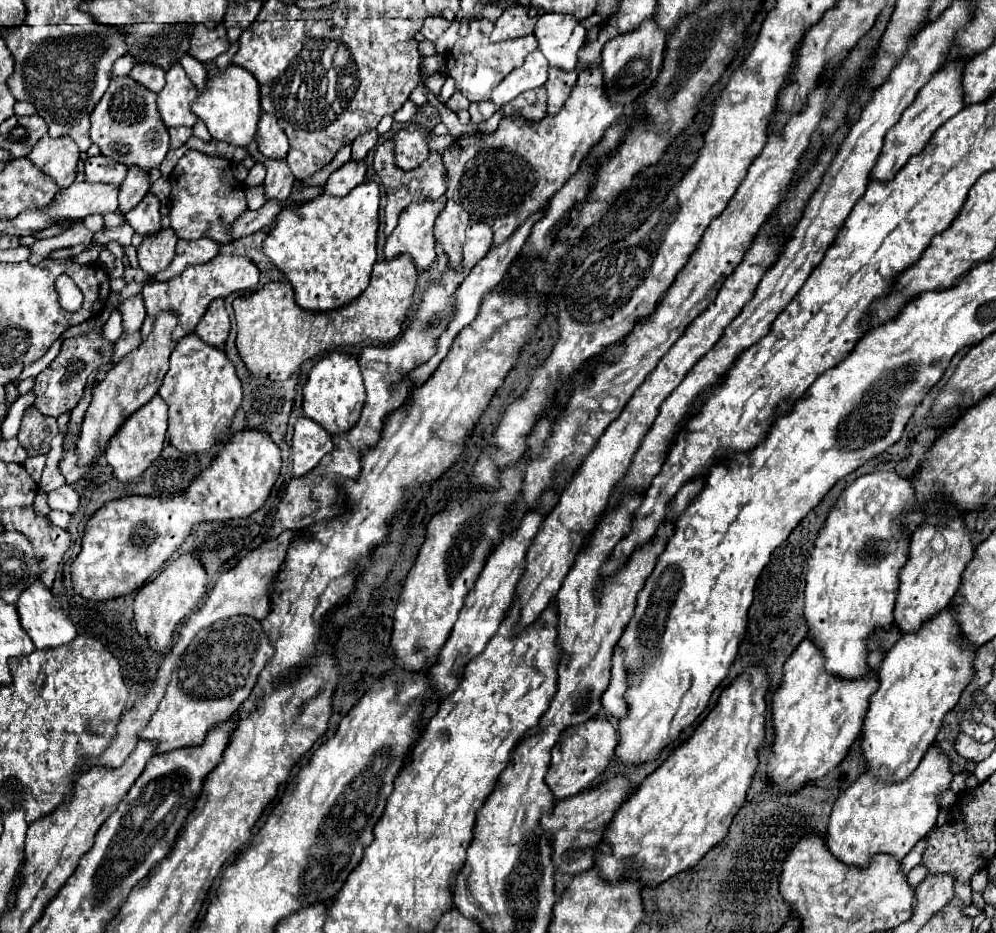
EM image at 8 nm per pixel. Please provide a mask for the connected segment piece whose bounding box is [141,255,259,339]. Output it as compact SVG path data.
M217 255L203 265L187 267L181 275L173 277L167 283L145 285L141 295L143 295L143 301L145 301L147 317L145 317L145 323L141 327L141 337L143 339L149 337L149 333L153 329L153 323L155 323L155 319L161 311L171 311L179 317L179 323L177 323L177 329L173 331L173 337L183 339L183 337L193 333L199 319L203 317L203 313L207 311L207 307L215 299L225 299L235 291L253 289L253 287L257 287L257 283L259 283L259 269L249 259L245 259L241 255Z

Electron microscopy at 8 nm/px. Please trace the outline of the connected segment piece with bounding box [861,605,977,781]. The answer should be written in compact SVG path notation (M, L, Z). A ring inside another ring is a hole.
M951 605L941 609L935 617L925 621L921 627L923 629L915 633L903 635L885 655L879 669L881 685L875 691L875 695L871 695L869 711L863 721L863 735L861 735L863 755L869 771L873 771L877 779L899 781L909 773L913 773L913 769L923 759L927 747L935 741L941 729L943 717L957 705L961 693L967 687L967 681L971 681L975 675L973 663L975 663L977 647L971 645L963 633L959 633L959 625L955 621L955 609Z

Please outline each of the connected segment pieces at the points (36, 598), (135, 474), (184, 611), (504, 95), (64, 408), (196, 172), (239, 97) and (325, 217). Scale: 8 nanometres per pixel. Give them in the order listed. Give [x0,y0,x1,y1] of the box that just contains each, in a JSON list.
[[17,581,77,649],[105,397,167,483],[135,555,207,653],[491,49,547,107],[35,329,113,417],[169,149,245,243],[193,65,261,147],[263,181,379,313]]

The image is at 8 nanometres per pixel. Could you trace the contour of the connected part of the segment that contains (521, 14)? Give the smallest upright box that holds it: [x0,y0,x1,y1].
[491,5,535,43]

